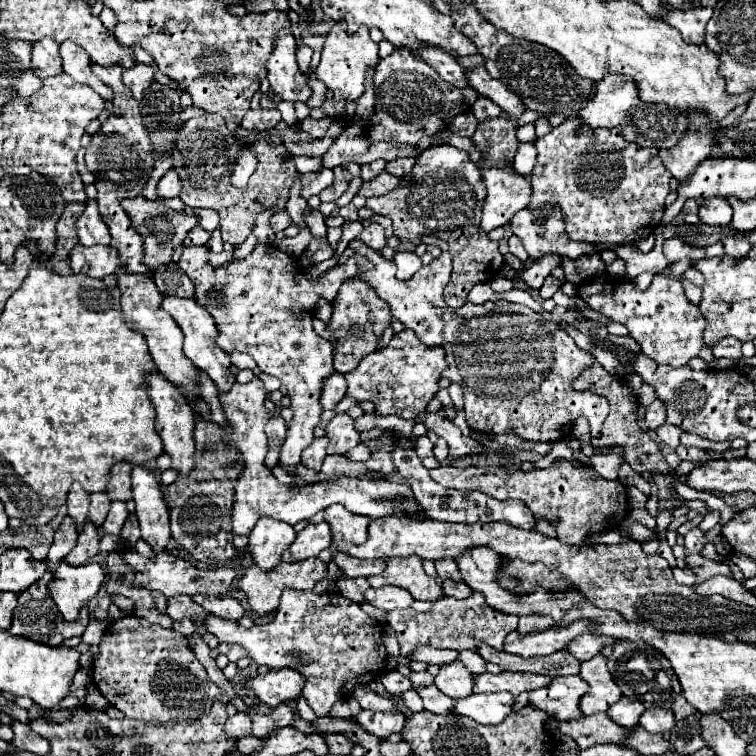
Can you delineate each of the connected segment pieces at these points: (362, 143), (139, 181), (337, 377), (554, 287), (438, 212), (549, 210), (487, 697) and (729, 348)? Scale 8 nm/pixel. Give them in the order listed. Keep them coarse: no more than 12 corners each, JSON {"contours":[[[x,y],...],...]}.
{"contours":[[[353,123],[333,141],[323,165],[415,157],[417,147],[369,143]],[[93,65],[113,111],[85,149],[97,205],[127,273],[143,239],[125,197],[141,195],[155,163],[149,133],[121,67]],[[335,371],[323,385],[323,409],[335,409],[347,391],[345,375]],[[546,277],[540,296],[543,299],[552,298],[559,289],[560,283],[554,277]],[[433,145],[405,181],[365,201],[393,235],[445,237],[445,303],[501,273],[479,231],[487,189],[469,155]],[[555,205],[519,211],[511,233],[531,259],[595,253],[569,241]],[[511,693],[457,699],[451,713],[499,725],[513,711]],[[725,337],[713,345],[713,355],[741,359],[741,341]]]}

